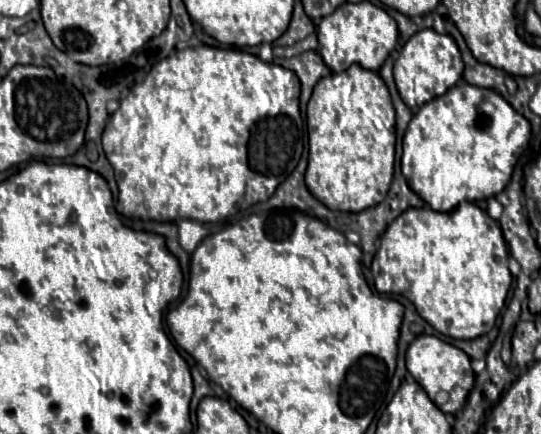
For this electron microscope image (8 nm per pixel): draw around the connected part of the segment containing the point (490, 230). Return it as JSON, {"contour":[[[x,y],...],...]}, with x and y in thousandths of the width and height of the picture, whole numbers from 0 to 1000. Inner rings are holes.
{"contour":[[[852,465],[834,488],[804,488],[797,479],[756,479],[745,488],[704,544],[686,627],[697,673],[756,687],[782,737],[841,783],[900,770],[915,751],[945,659],[930,535],[874,465]]]}

